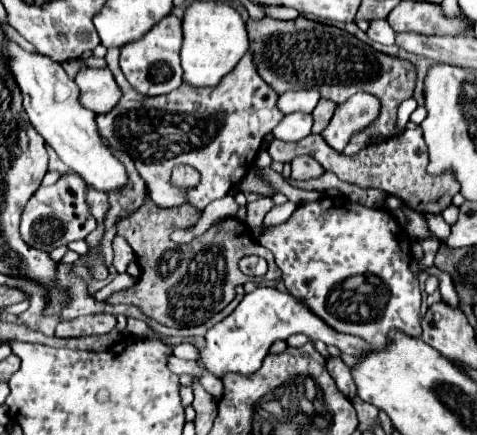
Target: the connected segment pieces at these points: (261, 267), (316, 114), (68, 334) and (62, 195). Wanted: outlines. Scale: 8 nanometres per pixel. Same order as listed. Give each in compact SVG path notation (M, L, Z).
M255 255L243 256L239 262L239 268L247 276L262 276L267 271L267 263L265 259Z
M327 98L319 100L319 104L311 112L311 116L313 116L313 132L321 132L323 126L329 124L329 120L333 116L333 110L335 110L335 102L333 100L327 100Z
M97 314L97 316L81 316L69 322L61 322L55 330L57 338L77 338L91 334L109 334L115 328L115 316Z
M75 174L61 176L49 188L39 188L33 194L31 202L25 206L23 216L21 216L21 236L23 236L23 240L33 248L51 252L57 246L69 244L73 240L87 238L97 228L97 222L87 210L85 188L87 188L87 184L83 182L83 178L79 178Z

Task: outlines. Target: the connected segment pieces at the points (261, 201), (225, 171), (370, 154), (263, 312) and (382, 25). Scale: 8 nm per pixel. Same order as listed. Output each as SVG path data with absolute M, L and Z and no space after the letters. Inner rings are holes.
M261 196L255 202L249 202L245 208L247 208L247 218L245 218L247 226L249 228L259 228L263 224L265 214L273 208L273 200L267 198L267 196Z
M109 50L105 60L119 84L121 100L109 114L95 116L99 134L105 144L121 148L135 160L157 206L169 208L189 202L205 210L209 202L223 198L241 182L247 170L251 170L263 138L273 132L273 126L283 118L283 112L277 108L279 94L261 82L249 52L213 90L193 90L193 86L185 86L183 82L171 94L157 98L141 96L129 86L119 68L119 50ZM179 164L195 166L201 172L201 184L197 188L181 190L171 186L171 170Z
M421 128L405 130L403 134L389 138L387 142L383 142L379 146L365 148L353 156L345 156L345 154L333 150L321 138L321 134L309 134L307 138L299 140L299 142L273 140L273 144L267 148L267 152L277 162L291 162L293 158L297 158L301 154L309 154L325 170L335 172L339 180L357 184L361 188L379 188L387 194L397 196L405 206L409 206L411 210L415 210L419 214L441 214L441 210L445 210L445 206L449 206L453 196L459 192L459 182L451 172L443 172L437 176L427 172L429 152L427 152L427 144L423 140Z
M259 286L253 292L245 294L245 298L239 302L239 306L221 322L217 322L207 334L207 346L201 352L201 362L205 368L215 374L223 376L227 372L239 372L239 374L251 374L261 368L263 358L267 356L267 350L273 342L277 340L287 340L291 334L305 334L311 342L321 340L327 346L337 346L343 354L357 356L365 350L371 350L373 346L367 344L361 338L351 336L351 334L341 334L333 330L329 324L325 324L317 314L313 314L303 300L295 298L289 292L281 292L277 288L267 288Z
M373 20L367 30L367 36L379 44L395 44L395 30L391 30L387 20Z

